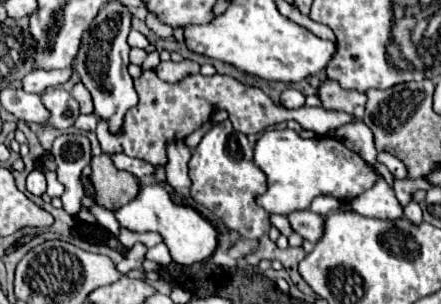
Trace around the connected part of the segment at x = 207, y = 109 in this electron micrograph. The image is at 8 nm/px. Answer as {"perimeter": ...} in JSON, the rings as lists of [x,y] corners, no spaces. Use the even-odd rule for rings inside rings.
{"perimeter":[[[143,70],[143,76],[135,80],[135,88],[139,94],[139,104],[127,112],[123,124],[123,136],[111,136],[111,132],[107,132],[107,124],[103,122],[97,126],[95,134],[105,154],[127,154],[133,158],[141,158],[153,166],[167,162],[167,154],[165,154],[167,140],[171,140],[171,136],[189,136],[203,122],[209,120],[213,106],[227,110],[229,120],[243,134],[257,134],[267,126],[279,124],[283,120],[297,120],[303,128],[313,130],[317,136],[325,136],[329,130],[339,128],[343,124],[361,122],[361,118],[355,118],[347,112],[333,112],[325,108],[301,106],[297,110],[287,110],[283,106],[277,106],[261,88],[245,86],[235,78],[221,74],[211,78],[197,74],[197,76],[187,76],[181,82],[169,84],[165,80],[159,80],[159,76],[153,70]]]}

